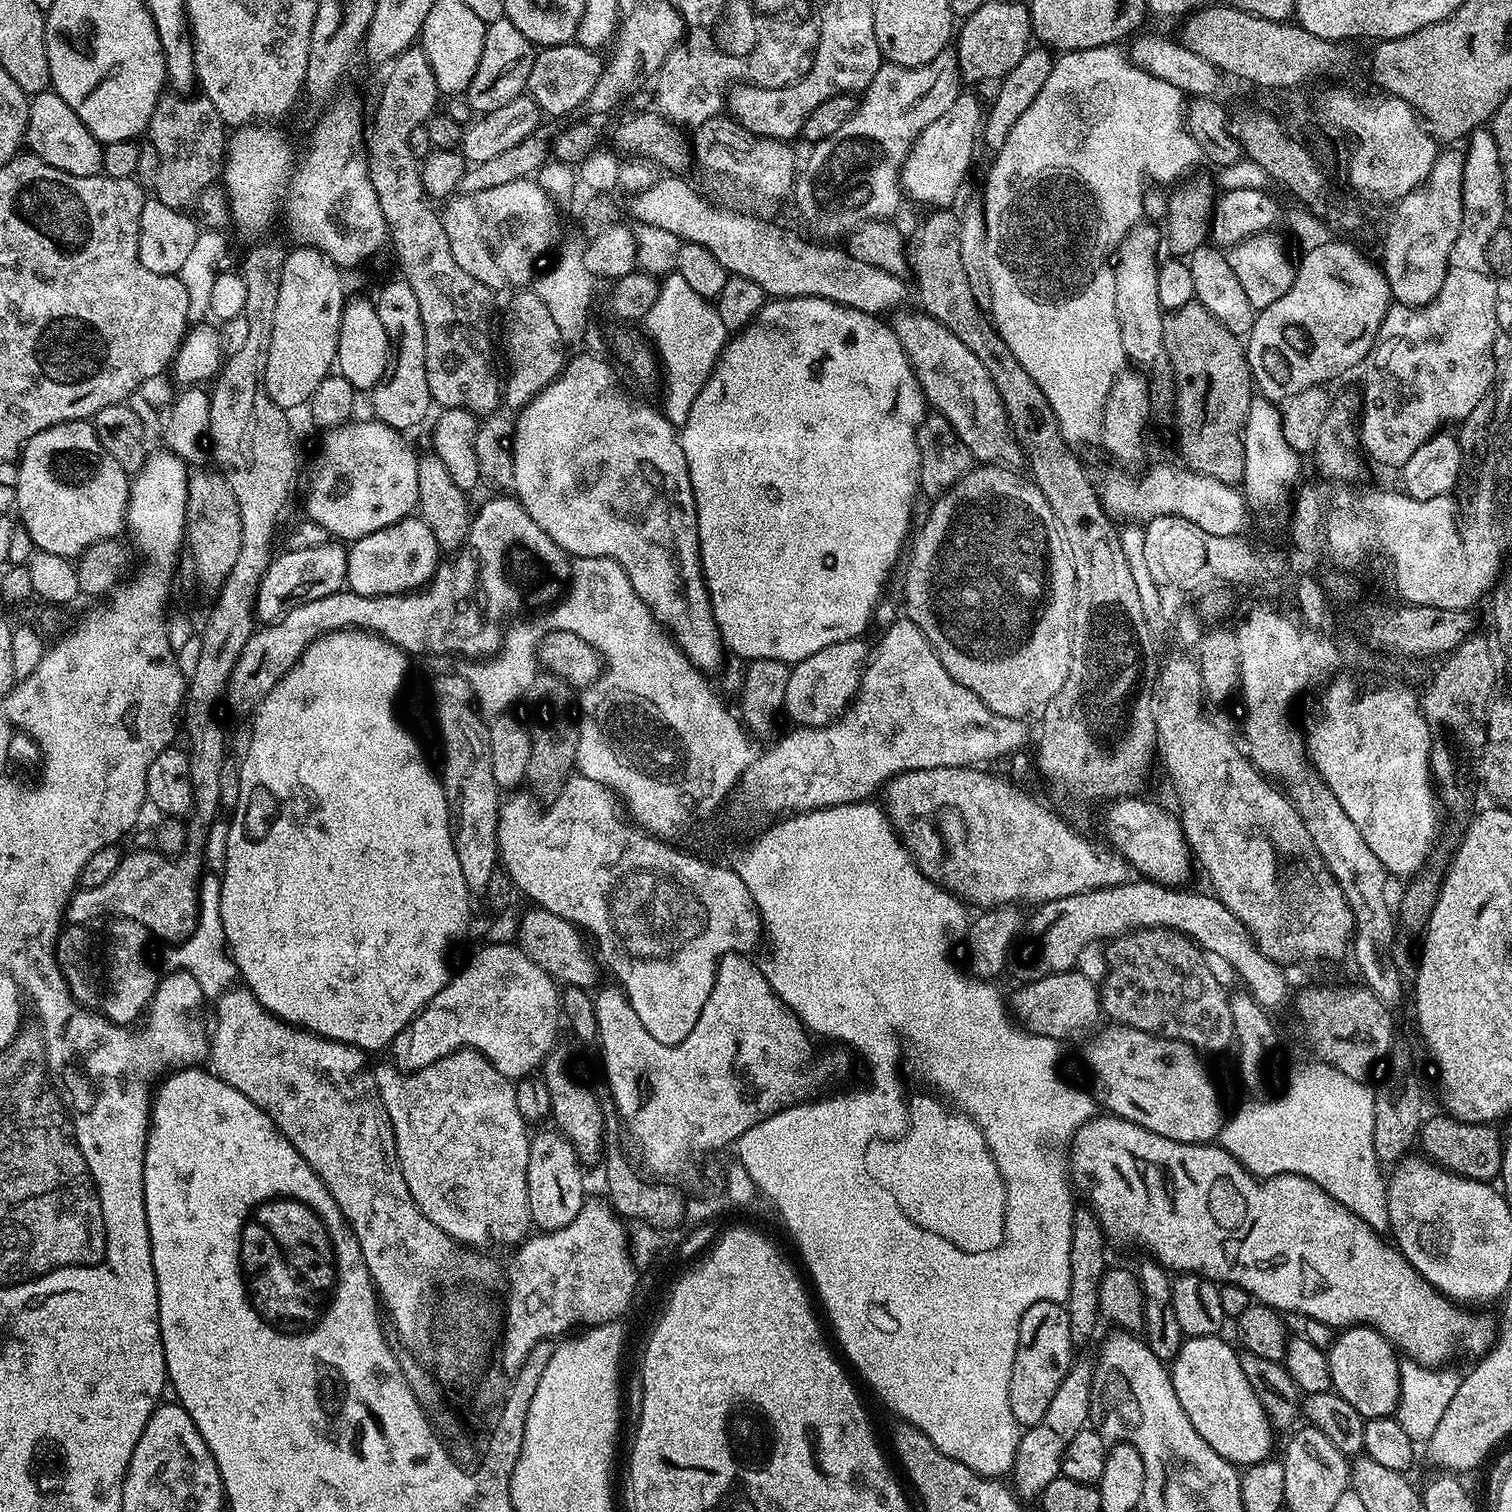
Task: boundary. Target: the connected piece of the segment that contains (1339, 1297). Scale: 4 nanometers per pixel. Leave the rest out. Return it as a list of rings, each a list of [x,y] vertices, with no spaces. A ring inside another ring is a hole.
[[[1111,1114],[1097,1115],[1076,1131],[1068,1152],[1068,1171],[1073,1189],[1077,1193],[1085,1192],[1088,1195],[1087,1207],[1091,1208],[1092,1213],[1100,1220],[1100,1226],[1109,1241],[1117,1240],[1120,1244],[1141,1244],[1148,1251],[1145,1253],[1151,1259],[1155,1260],[1157,1264],[1164,1265],[1173,1273],[1194,1272],[1198,1276],[1207,1276],[1213,1282],[1236,1284],[1261,1304],[1267,1304],[1268,1307],[1277,1309],[1284,1314],[1301,1312],[1302,1315],[1309,1316],[1310,1319],[1317,1320],[1320,1324],[1329,1324],[1332,1330],[1343,1330],[1358,1324],[1366,1324],[1370,1328],[1379,1330],[1387,1340],[1392,1341],[1401,1353],[1407,1354],[1419,1364],[1443,1365],[1445,1362],[1451,1361],[1448,1359],[1459,1350],[1460,1344],[1468,1352],[1484,1354],[1492,1347],[1496,1339],[1497,1329],[1494,1327],[1494,1320],[1488,1316],[1483,1316],[1480,1313],[1483,1311],[1469,1310],[1467,1307],[1449,1300],[1447,1296],[1443,1296],[1435,1286],[1426,1282],[1426,1278],[1422,1278],[1422,1274],[1418,1274],[1418,1270],[1402,1255],[1399,1248],[1389,1243],[1381,1233],[1372,1229],[1358,1214],[1354,1214],[1346,1206],[1340,1205],[1326,1190],[1320,1189],[1314,1181],[1310,1181],[1304,1176],[1283,1173],[1281,1176],[1270,1177],[1261,1182],[1219,1143],[1183,1144],[1182,1142],[1174,1142],[1170,1138],[1162,1138],[1162,1134],[1154,1134],[1150,1130],[1146,1130],[1141,1124],[1135,1124]]]

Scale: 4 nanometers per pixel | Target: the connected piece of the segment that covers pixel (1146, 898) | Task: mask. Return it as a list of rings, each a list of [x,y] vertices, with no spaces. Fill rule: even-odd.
[[[1140,878],[1137,881],[1137,884],[1135,882],[1119,884],[1113,889],[1098,888],[1095,892],[1079,892],[1061,900],[1049,900],[1039,905],[1032,916],[1032,940],[1040,944],[1040,961],[1037,962],[1035,971],[1042,976],[1050,976],[1054,972],[1073,971],[1077,967],[1076,959],[1079,958],[1080,951],[1091,940],[1100,940],[1103,936],[1119,938],[1125,932],[1138,928],[1171,928],[1175,932],[1183,933],[1189,940],[1196,941],[1209,957],[1217,956],[1218,959],[1225,960],[1244,979],[1243,987],[1251,992],[1264,1009],[1274,1010],[1287,1002],[1288,980],[1284,977],[1285,969],[1266,954],[1262,954],[1262,950],[1248,933],[1247,926],[1216,895],[1187,892],[1187,887],[1157,884],[1155,880],[1147,878]]]

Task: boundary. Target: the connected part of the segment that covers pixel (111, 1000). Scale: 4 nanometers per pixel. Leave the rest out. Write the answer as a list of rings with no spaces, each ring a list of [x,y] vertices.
[[[123,918],[113,919],[110,938],[117,944],[110,952],[108,976],[101,997],[100,1008],[105,1019],[120,1027],[130,1026],[147,1009],[155,996],[160,981],[156,966],[156,956],[152,950],[152,935],[140,923]]]

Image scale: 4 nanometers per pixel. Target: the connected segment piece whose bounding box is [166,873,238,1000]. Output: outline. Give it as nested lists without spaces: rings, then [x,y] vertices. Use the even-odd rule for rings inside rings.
[[[216,873],[203,875],[198,884],[199,922],[194,934],[177,945],[169,947],[166,954],[167,967],[192,974],[201,986],[205,999],[216,1000],[229,991],[237,981],[236,963],[225,942],[225,927],[221,918],[221,877]]]

